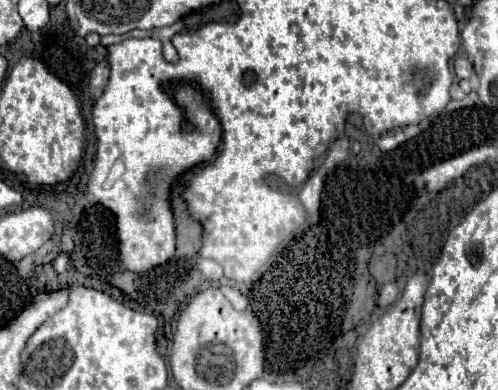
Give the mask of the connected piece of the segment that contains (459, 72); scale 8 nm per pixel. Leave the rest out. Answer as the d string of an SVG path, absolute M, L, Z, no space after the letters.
M458 56L454 60L454 70L456 70L456 76L464 78L464 80L470 80L472 74L474 74L474 66L472 66L472 62L466 56Z

